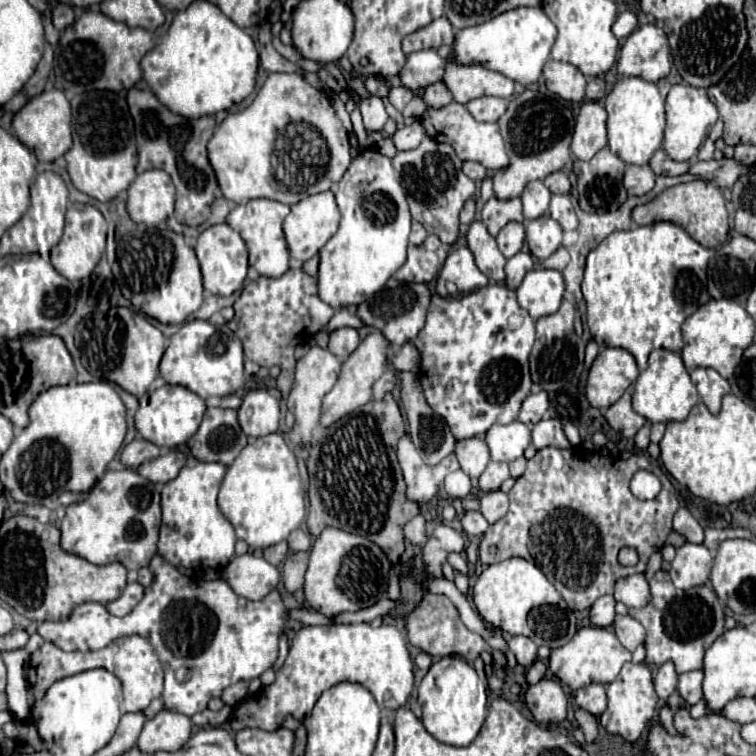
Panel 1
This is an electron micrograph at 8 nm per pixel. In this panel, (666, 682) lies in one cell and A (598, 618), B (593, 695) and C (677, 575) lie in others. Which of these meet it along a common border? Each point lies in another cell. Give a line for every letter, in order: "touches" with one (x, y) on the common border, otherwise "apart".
A: apart
B: apart
C: apart

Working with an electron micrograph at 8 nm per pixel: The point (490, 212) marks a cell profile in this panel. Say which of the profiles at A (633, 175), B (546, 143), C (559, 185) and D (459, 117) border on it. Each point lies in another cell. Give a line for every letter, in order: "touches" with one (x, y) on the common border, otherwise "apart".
A: apart
B: touches (506, 199)
C: apart
D: apart

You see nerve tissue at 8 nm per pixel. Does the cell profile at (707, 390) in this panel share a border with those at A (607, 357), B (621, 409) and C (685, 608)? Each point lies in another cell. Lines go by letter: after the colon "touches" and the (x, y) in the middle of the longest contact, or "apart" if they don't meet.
A: apart
B: apart
C: apart

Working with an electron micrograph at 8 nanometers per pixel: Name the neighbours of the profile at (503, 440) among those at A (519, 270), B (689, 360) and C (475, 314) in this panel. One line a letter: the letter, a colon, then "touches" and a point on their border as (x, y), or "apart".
A: apart
B: apart
C: touches (498, 423)

